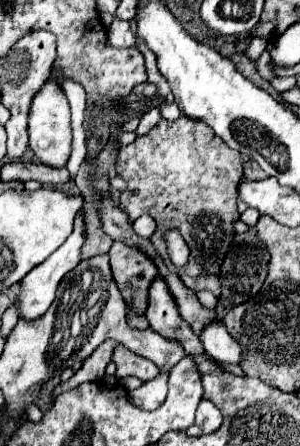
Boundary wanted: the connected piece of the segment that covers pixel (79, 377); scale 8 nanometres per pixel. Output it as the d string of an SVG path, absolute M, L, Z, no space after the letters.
M104 340L104 342L92 352L92 356L88 356L88 358L82 362L82 368L80 368L76 374L74 374L75 371L73 371L72 368L66 368L60 376L61 382L64 382L64 384L58 384L58 386L56 386L54 396L56 396L58 392L64 392L64 390L70 390L70 388L80 386L82 382L100 380L100 378L104 376L104 370L106 370L106 366L108 366L108 362L110 362L112 356L114 356L114 348L116 348L116 340Z

